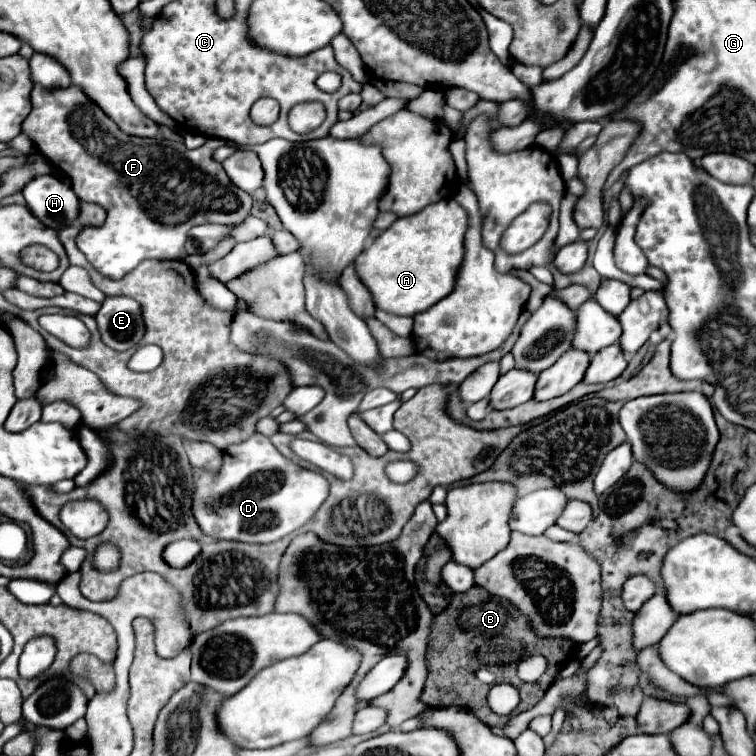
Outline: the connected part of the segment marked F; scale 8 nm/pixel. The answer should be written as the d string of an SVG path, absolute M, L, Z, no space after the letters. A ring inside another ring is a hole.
M34 85L32 89L32 113L22 123L22 131L32 139L38 151L54 161L60 171L72 179L72 189L82 201L94 201L102 205L108 213L104 225L84 227L76 245L84 253L88 262L106 277L120 279L130 273L138 263L146 259L186 259L186 239L194 225L202 223L240 223L250 215L252 197L250 193L238 189L226 175L222 163L212 159L212 151L224 145L222 139L210 137L202 147L190 151L184 143L170 141L164 137L134 137L124 133L110 117L82 91L78 85L66 89L46 89ZM182 193L194 193L196 213L182 223Z

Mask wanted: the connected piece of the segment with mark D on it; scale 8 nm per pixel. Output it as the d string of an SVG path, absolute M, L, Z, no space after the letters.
M254 433L244 443L230 445L230 449L226 449L224 453L224 465L220 473L206 473L204 469L194 469L194 485L196 493L192 511L200 529L210 537L244 541L244 543L272 543L300 529L308 519L314 517L318 507L326 501L330 487L330 483L322 473L304 469L294 461L286 459L272 445L272 441L260 433Z

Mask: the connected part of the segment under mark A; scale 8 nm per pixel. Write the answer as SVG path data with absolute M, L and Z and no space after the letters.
M442 199L416 215L398 217L354 261L358 277L374 295L376 307L412 317L448 297L456 287L456 275L464 259L466 231L468 213L454 199Z

